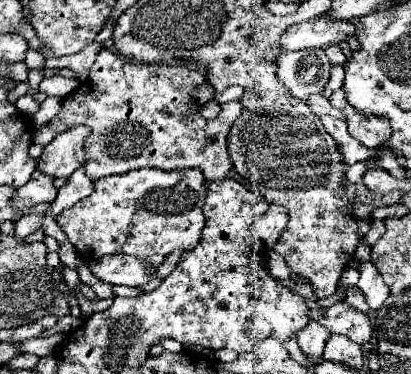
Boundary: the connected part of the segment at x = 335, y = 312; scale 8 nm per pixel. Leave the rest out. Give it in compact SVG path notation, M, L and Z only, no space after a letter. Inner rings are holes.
M341 301L327 307L323 319L321 319L319 309L309 309L307 315L309 315L309 319L315 319L319 325L327 327L331 333L345 335L357 345L365 345L365 343L371 341L373 327L371 327L369 317L365 313L361 313L361 311L355 311L353 307L349 307L349 305L341 303Z

